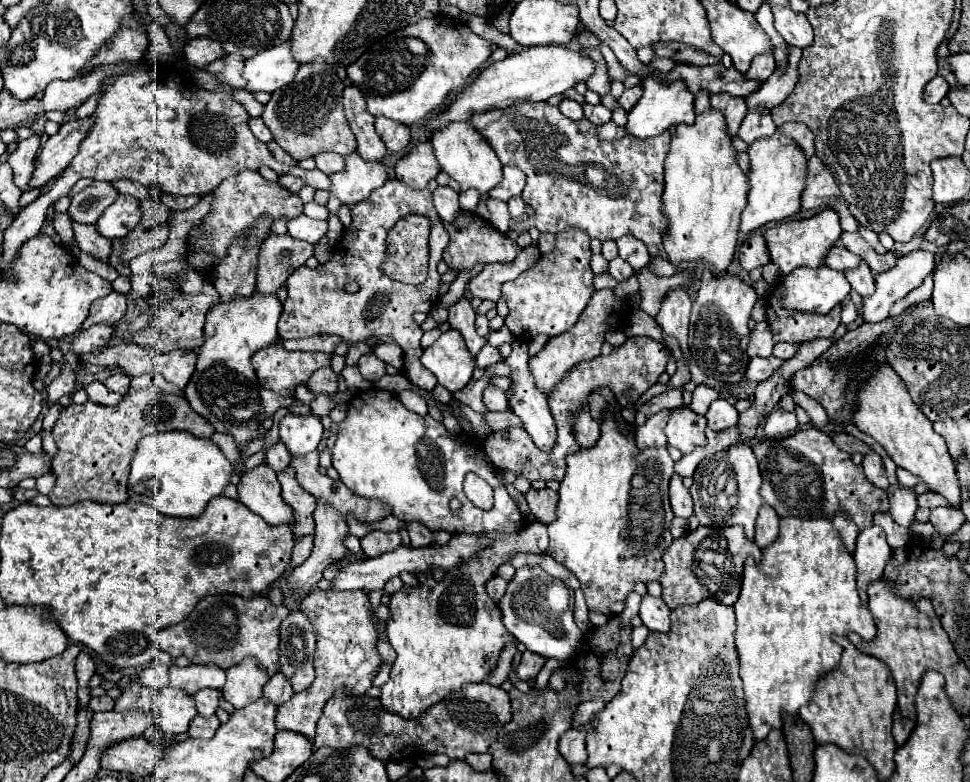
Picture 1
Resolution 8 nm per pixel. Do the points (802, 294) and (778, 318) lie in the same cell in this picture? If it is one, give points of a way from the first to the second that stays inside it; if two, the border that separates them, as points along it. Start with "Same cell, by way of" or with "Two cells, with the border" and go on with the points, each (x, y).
Two cells, with the border (778, 296), (784, 309), (802, 313), (814, 312), (820, 315), (827, 315), (834, 307), (842, 305)

